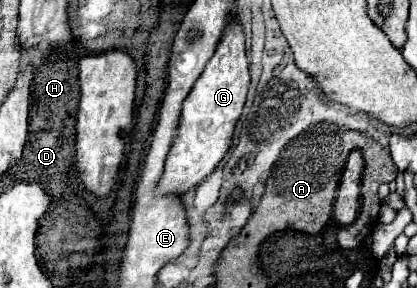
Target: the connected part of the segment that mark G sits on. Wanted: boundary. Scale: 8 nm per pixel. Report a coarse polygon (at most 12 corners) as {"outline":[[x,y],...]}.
{"outline":[[230,24],[182,106],[160,192],[184,194],[226,156],[250,86]]}

